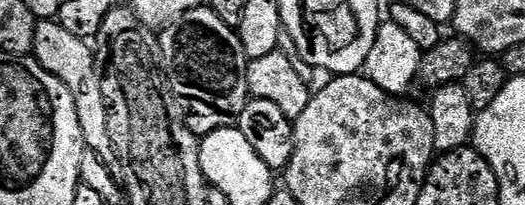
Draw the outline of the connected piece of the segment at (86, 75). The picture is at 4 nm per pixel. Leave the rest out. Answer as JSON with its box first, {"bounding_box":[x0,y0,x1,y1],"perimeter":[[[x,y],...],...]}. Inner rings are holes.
{"bounding_box":[33,20,119,172],"perimeter":[[[57,20],[39,22],[36,28],[33,57],[41,64],[41,68],[45,68],[45,72],[57,76],[57,80],[61,80],[65,88],[69,88],[77,108],[86,149],[93,151],[112,172],[115,172],[119,170],[119,159],[111,146],[109,124],[105,112],[105,96],[101,96],[99,67],[95,64],[95,50],[87,46],[90,46],[88,39],[71,35],[66,28],[61,28]]]}

